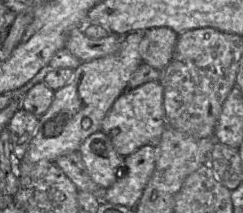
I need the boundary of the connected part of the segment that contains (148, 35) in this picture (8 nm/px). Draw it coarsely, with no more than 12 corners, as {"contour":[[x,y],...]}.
{"contour":[[169,27],[144,31],[143,63],[163,71],[178,35]]}

